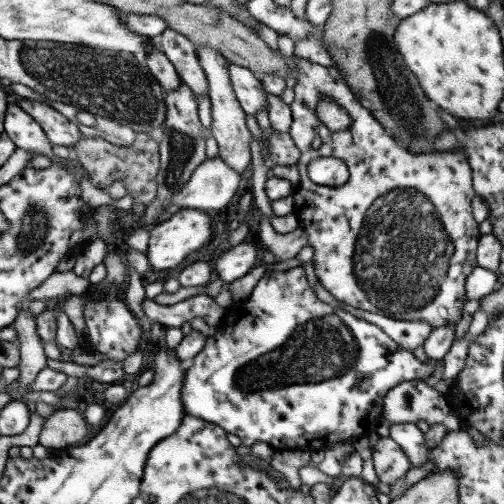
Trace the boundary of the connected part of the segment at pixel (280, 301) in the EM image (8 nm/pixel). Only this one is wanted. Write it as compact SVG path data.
M296 266L288 272L267 272L265 276L256 284L250 296L239 304L240 318L234 328L228 328L228 318L225 316L214 330L214 335L208 335L204 348L200 350L192 366L184 375L184 388L182 388L182 399L184 404L183 414L203 419L222 427L226 432L236 434L241 440L242 445L252 446L258 441L266 442L272 446L274 451L315 451L324 449L332 443L342 442L343 440L357 440L363 436L370 436L377 432L383 417L383 398L388 390L394 386L411 380L428 381L429 376L436 372L436 362L434 358L428 357L422 363L414 353L406 350L397 344L375 324L366 322L348 311L336 309L332 305L322 302L308 284L306 270L302 266Z

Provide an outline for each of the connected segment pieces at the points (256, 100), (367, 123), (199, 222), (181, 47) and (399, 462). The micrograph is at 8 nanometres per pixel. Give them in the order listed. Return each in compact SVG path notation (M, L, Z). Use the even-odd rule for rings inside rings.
M230 62L226 67L228 67L232 89L246 114L250 114L250 116L258 114L264 106L268 106L266 91L264 91L260 79L257 79L257 74Z
M294 56L295 61L298 62L298 69L300 70L297 77L297 83L294 87L294 100L289 105L291 108L292 123L289 127L289 136L295 143L295 146L300 150L301 158L296 164L300 172L300 181L297 187L293 191L293 197L295 202L294 213L299 221L299 226L308 233L308 244L314 248L314 256L312 263L315 265L315 273L318 278L318 282L321 282L324 289L328 290L328 293L344 302L351 307L359 308L362 310L368 310L381 314L382 316L388 316L394 320L418 320L422 319L428 321L432 328L446 325L446 323L458 323L462 317L464 305L468 301L466 296L465 281L470 272L473 272L474 268L477 268L477 246L479 238L481 237L479 223L476 222L472 214L472 199L475 197L475 190L473 189L473 177L472 168L469 165L467 154L465 154L464 148L457 148L457 150L436 151L432 154L415 155L402 148L397 141L386 132L386 129L382 127L380 122L376 120L368 110L366 105L363 105L360 101L356 100L354 93L350 90L350 87L346 85L346 81L340 75L340 71L336 67L325 67L320 64L311 62L309 59ZM320 95L328 95L328 97L334 97L338 104L342 105L348 115L352 117L352 126L348 130L340 130L340 132L332 132L328 130L316 116L316 103L318 103L318 97ZM320 137L322 146L320 148L312 148L312 141L314 138ZM319 157L335 157L342 160L349 171L349 180L345 184L338 187L323 186L315 184L308 177L308 164Z
M181 209L169 220L157 223L149 227L149 243L146 249L146 258L150 262L151 272L176 269L176 267L188 258L208 240L212 232L211 218L198 209Z
M166 28L158 37L160 50L174 65L182 82L194 92L194 96L209 96L209 82L196 56L194 43L183 34Z
M380 437L371 452L380 482L398 486L412 466L408 454L390 437Z

